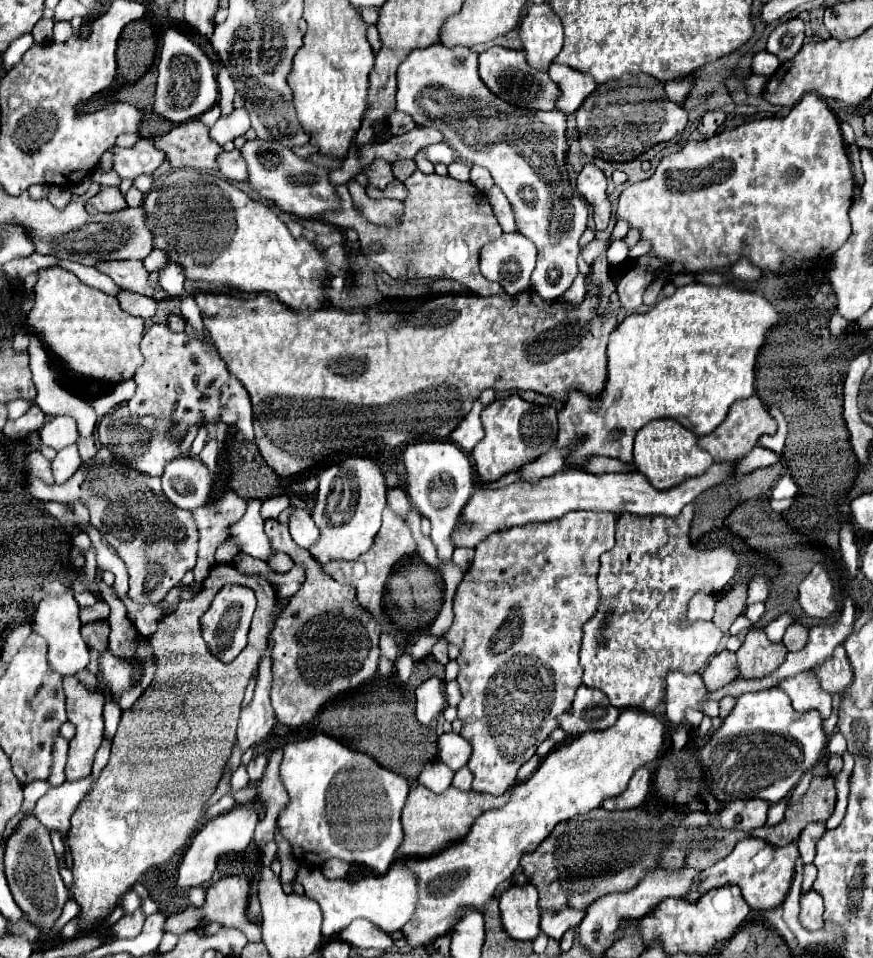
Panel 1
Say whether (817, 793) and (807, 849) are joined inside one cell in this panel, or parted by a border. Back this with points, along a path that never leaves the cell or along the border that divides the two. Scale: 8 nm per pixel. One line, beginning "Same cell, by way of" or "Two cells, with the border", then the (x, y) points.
Two cells, with the border (796, 842), (798, 841), (798, 838), (800, 837), (802, 830), (804, 830), (804, 828), (806, 828), (808, 824), (824, 823)

